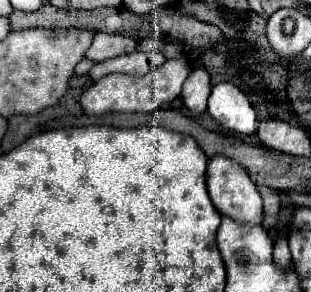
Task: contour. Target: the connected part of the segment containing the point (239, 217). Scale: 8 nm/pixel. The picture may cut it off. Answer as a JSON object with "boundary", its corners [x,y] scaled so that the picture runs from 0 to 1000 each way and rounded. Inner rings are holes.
{"boundary":[[[714,531],[669,551],[669,661],[675,661],[675,682],[688,688],[688,709],[714,736],[733,736],[765,764],[804,764],[804,771],[842,777],[842,757],[849,757],[842,675],[836,675],[823,634],[804,620],[797,592],[752,551],[740,551]]]}

